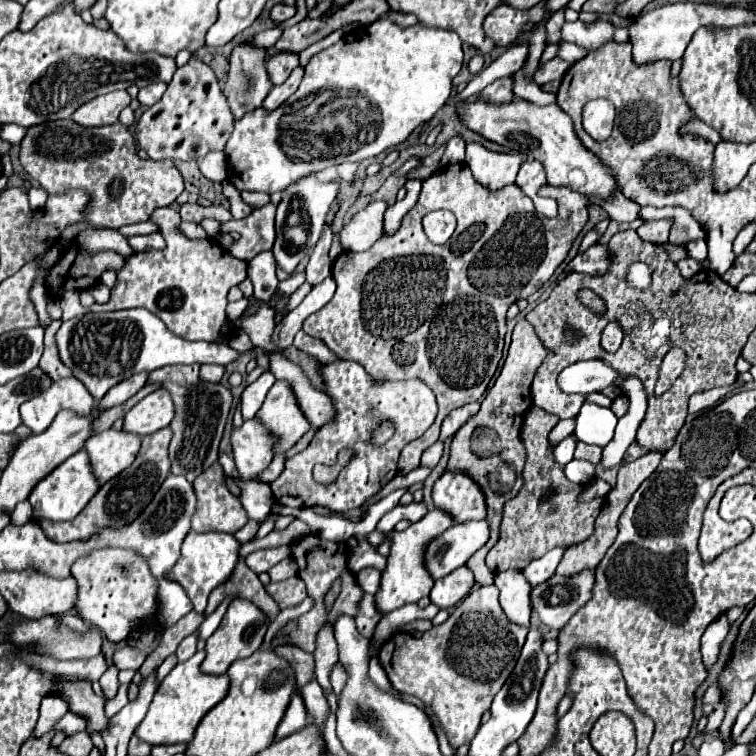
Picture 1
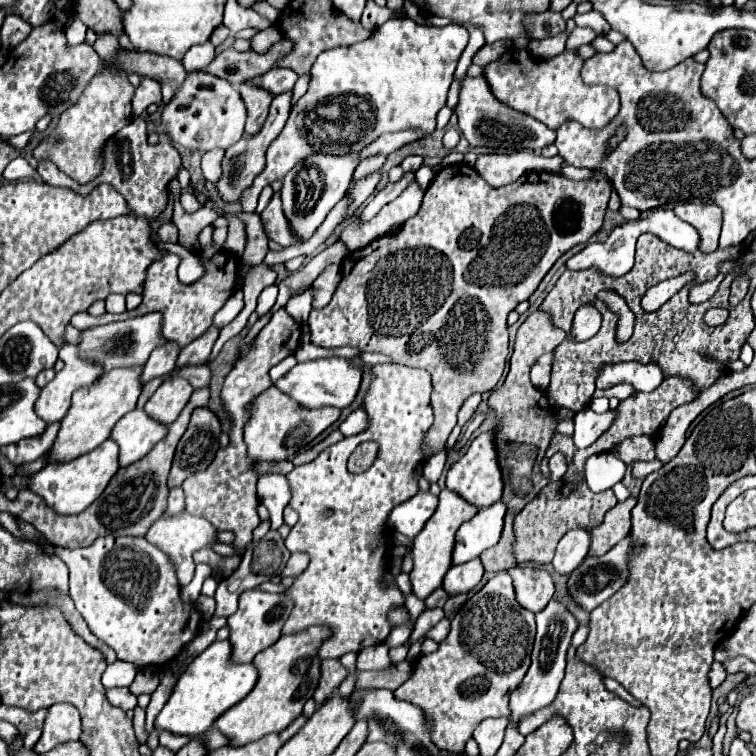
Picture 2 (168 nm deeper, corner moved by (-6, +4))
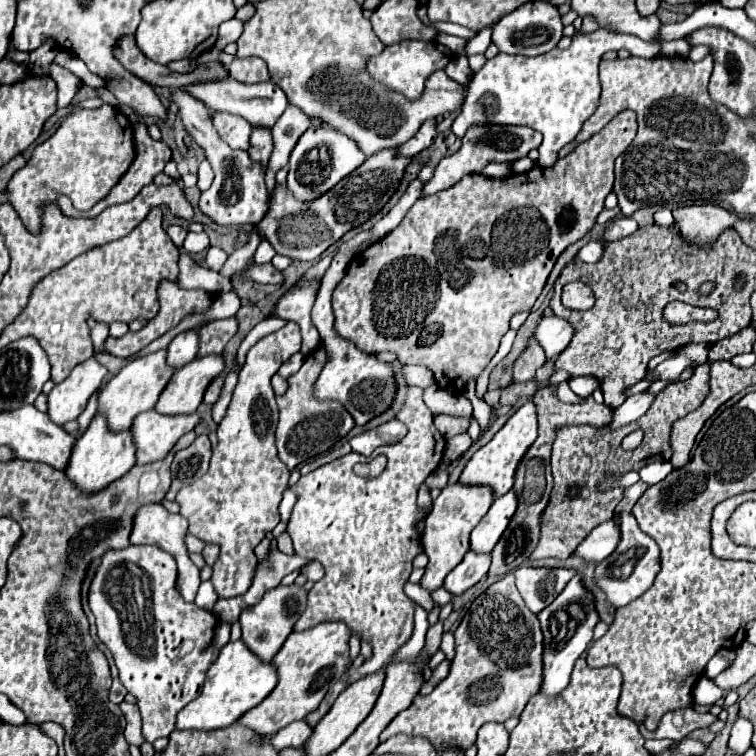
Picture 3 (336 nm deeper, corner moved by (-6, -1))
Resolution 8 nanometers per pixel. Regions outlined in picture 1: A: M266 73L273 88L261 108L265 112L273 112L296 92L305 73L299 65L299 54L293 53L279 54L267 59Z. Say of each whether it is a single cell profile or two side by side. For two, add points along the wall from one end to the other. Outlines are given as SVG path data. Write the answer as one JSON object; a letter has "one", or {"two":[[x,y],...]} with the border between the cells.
{"A":{"two":[[298,64],[282,83],[273,86]]}}

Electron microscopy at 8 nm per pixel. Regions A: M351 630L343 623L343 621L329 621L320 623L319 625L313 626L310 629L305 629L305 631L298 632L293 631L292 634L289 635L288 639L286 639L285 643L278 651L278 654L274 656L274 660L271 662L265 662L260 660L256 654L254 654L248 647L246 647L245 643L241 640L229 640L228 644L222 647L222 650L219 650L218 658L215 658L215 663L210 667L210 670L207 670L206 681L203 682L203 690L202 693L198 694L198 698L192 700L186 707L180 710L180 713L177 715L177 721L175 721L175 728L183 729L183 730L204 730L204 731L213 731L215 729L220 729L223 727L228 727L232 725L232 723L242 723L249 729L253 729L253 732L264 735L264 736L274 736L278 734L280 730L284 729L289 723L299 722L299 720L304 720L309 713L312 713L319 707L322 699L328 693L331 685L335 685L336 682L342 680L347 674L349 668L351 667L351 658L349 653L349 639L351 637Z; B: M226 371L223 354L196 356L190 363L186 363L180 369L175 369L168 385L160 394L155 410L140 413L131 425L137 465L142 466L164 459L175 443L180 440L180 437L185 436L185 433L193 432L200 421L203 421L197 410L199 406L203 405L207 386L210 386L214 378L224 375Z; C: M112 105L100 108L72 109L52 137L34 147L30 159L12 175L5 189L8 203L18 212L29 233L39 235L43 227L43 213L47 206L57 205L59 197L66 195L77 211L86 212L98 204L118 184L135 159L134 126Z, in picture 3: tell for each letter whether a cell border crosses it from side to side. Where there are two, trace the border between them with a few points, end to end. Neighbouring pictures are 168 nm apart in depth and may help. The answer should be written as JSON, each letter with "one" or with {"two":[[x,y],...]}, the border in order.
{"A":{"two":[[271,661],[277,671],[277,683],[266,696],[250,708],[238,721]]},"B":{"two":[[154,410],[164,414],[196,412]]},"C":"one"}

